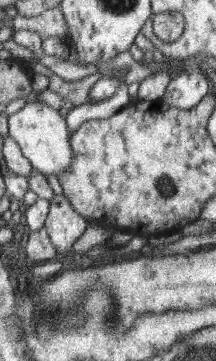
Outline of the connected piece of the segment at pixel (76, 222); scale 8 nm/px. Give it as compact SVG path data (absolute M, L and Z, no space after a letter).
M64 194L53 195L49 203L44 228L55 245L57 259L60 259L72 252L72 246L86 231L86 219L74 209Z

